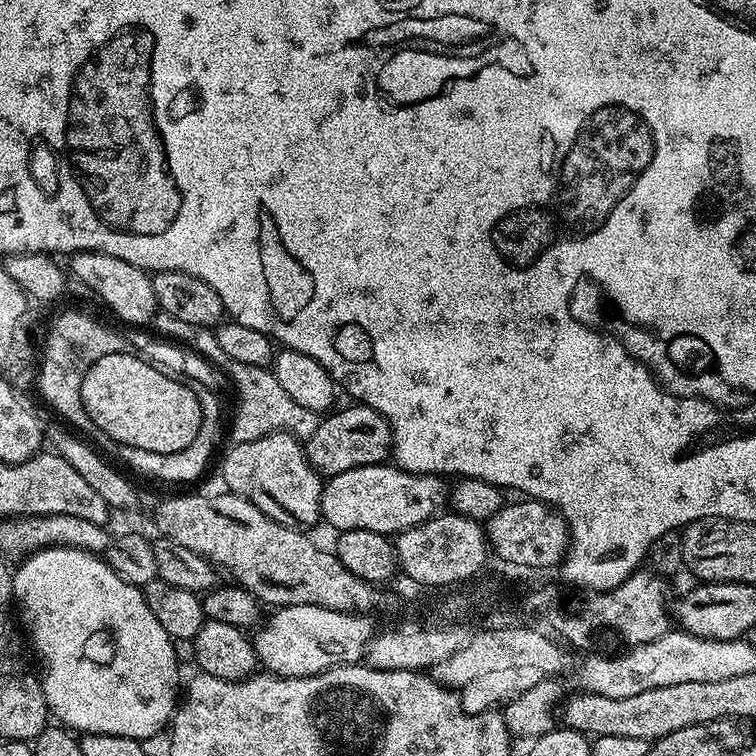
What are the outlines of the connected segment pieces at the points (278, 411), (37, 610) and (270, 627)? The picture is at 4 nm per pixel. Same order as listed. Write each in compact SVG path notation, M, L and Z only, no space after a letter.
M171 318L171 339L199 352L211 364L221 369L230 381L231 387L236 387L236 413L232 416L232 444L242 442L254 442L254 438L269 436L275 432L288 432L297 440L307 441L314 430L318 430L321 417L314 410L306 410L282 390L278 378L272 372L271 367L250 366L246 362L234 362L222 346L218 346L218 338L211 327L203 324L191 324L182 322L182 318Z
M44 548L40 552L34 552L31 556L23 557L19 561L20 565L15 565L12 574L12 594L15 603L18 605L18 616L23 627L28 627L27 635L30 637L30 644L36 647L36 652L40 655L40 660L44 663L42 668L42 683L44 685L44 697L48 703L49 713L56 716L65 729L75 730L77 733L87 734L114 734L115 736L125 736L135 740L145 740L154 734L165 731L169 727L170 721L178 707L178 692L176 696L176 683L180 680L180 664L176 661L176 648L171 636L162 630L162 622L154 618L154 613L150 611L150 606L146 606L146 598L143 591L136 588L130 582L122 582L114 570L99 555L91 552L83 552L78 548Z
M286 604L273 612L276 613L255 629L256 636L253 635L251 641L256 648L257 661L263 667L265 664L269 673L278 676L313 676L331 668L342 668L345 664L359 664L365 659L368 644L374 635L373 617L368 614L339 612L313 604Z

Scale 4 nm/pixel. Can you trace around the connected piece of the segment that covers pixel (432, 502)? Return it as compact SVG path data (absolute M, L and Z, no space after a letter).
M388 462L362 466L324 480L320 514L323 523L336 528L337 533L346 530L374 530L385 534L405 532L407 528L426 522L445 507L444 484L441 477L404 472Z

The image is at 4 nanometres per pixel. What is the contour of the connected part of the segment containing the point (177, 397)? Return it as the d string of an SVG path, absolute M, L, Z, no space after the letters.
M106 354L86 370L80 387L82 406L93 424L104 431L116 445L138 446L138 450L154 450L154 454L174 454L186 450L202 426L202 407L191 383L183 379L172 379L160 373L154 366L147 365L140 358L130 354Z

